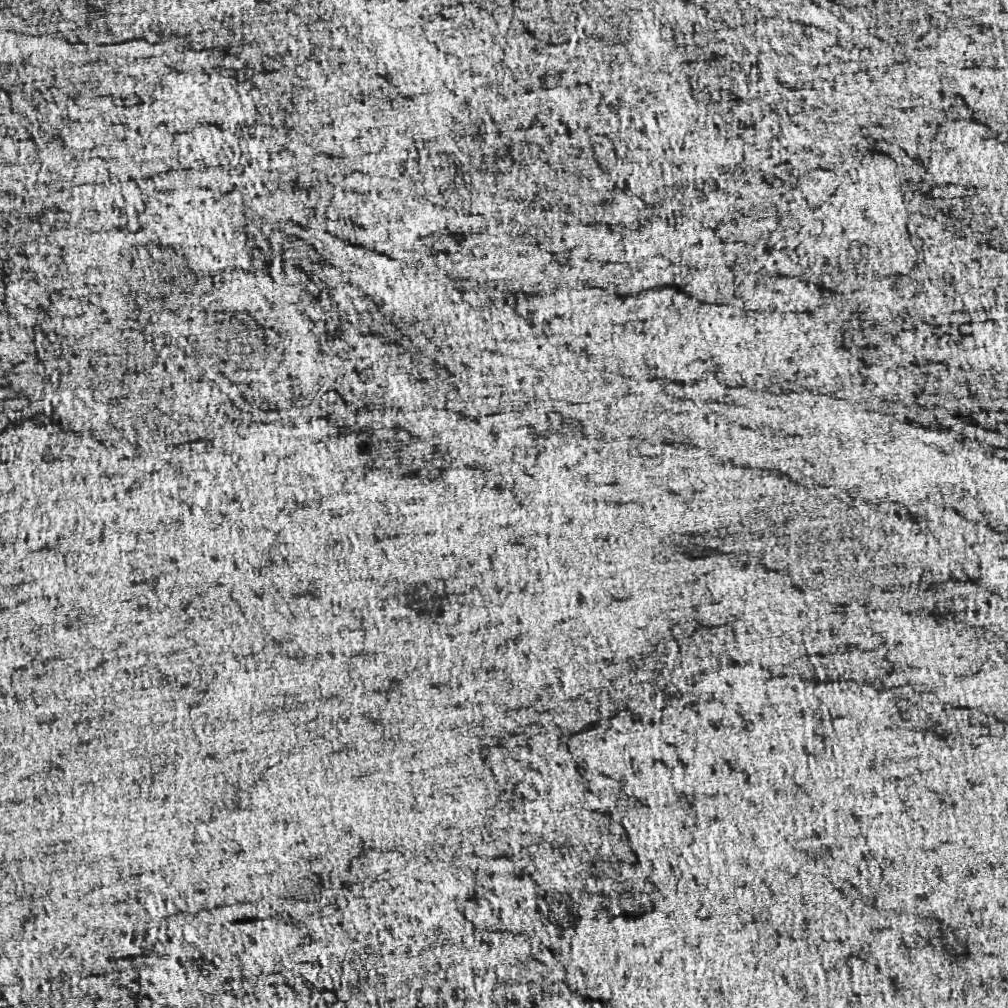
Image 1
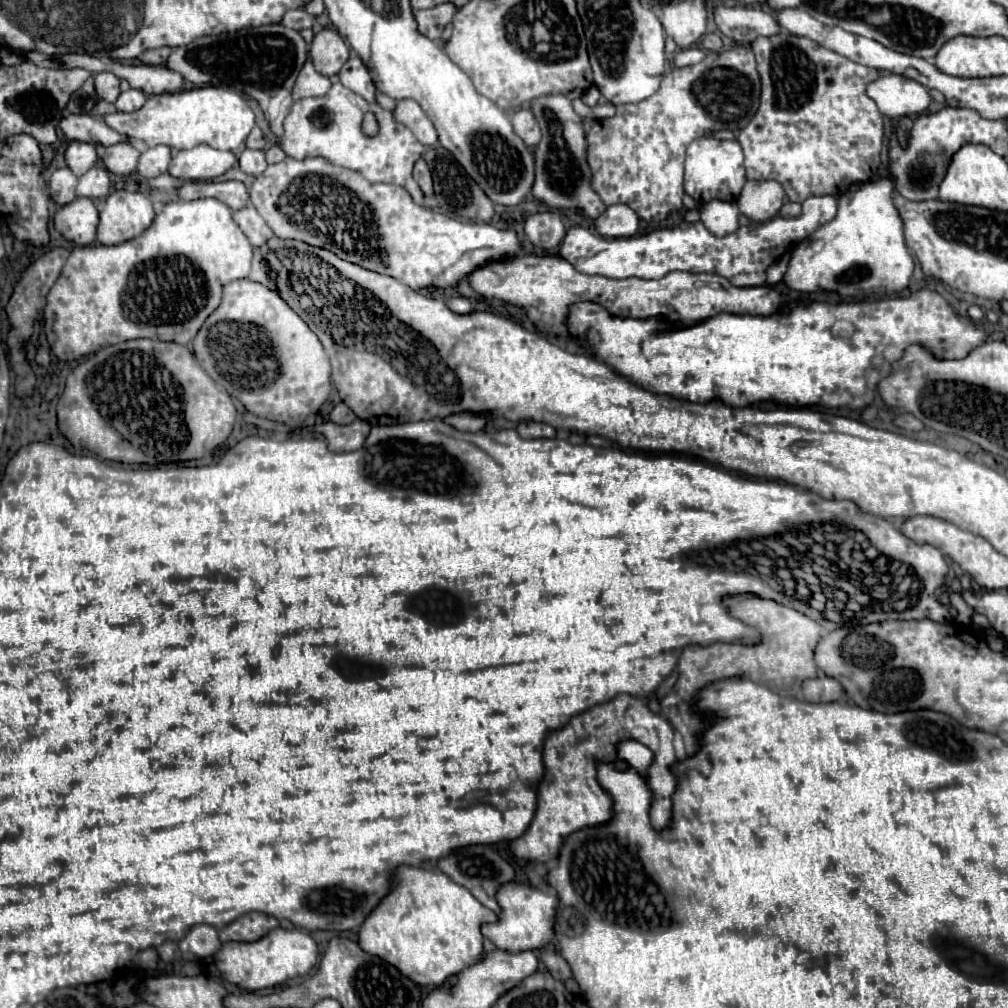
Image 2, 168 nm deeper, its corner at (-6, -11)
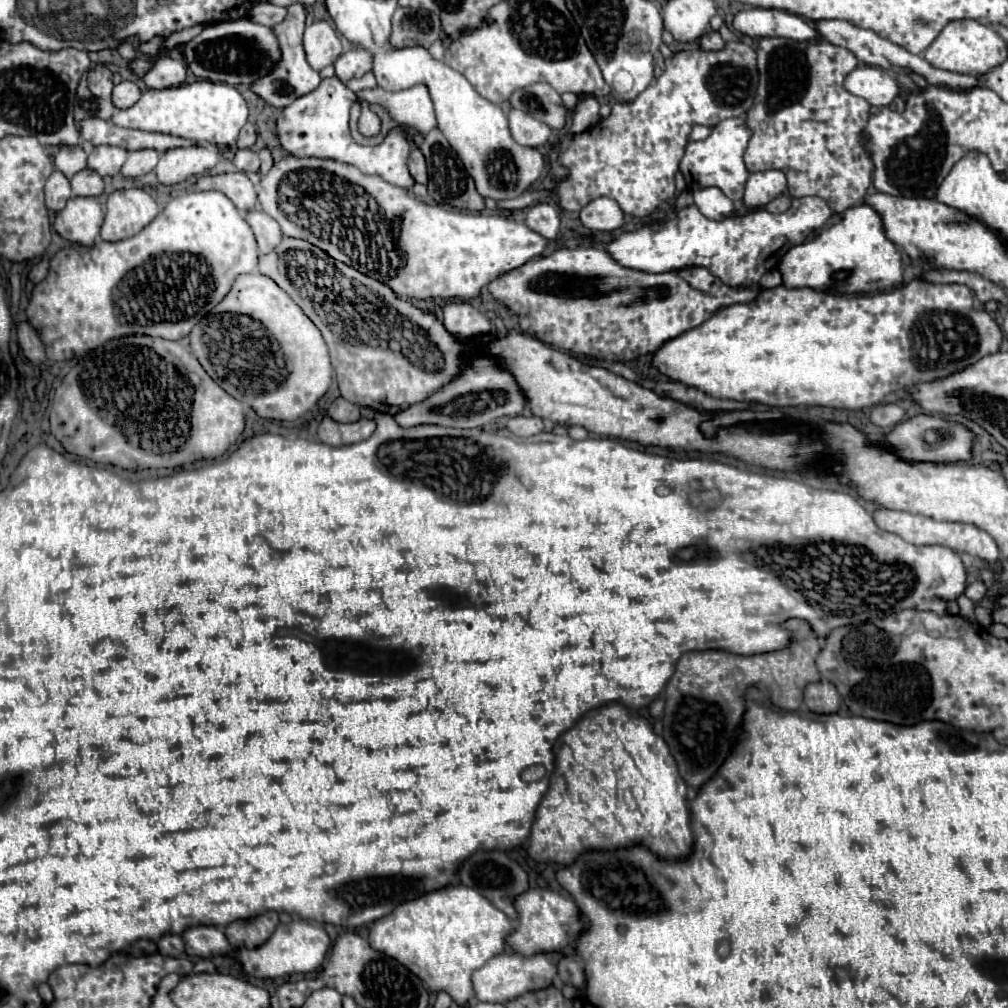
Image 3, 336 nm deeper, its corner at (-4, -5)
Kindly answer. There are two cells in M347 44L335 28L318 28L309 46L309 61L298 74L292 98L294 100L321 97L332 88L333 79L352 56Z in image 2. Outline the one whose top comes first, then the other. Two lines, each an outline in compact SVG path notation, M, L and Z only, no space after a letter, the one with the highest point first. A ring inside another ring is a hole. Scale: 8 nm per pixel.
M318 28L309 46L309 58L316 71L334 79L352 56L347 44L335 28Z
M309 59L298 74L292 89L292 98L299 100L309 97L321 97L328 93L329 89L332 88L332 84L333 79L318 73Z

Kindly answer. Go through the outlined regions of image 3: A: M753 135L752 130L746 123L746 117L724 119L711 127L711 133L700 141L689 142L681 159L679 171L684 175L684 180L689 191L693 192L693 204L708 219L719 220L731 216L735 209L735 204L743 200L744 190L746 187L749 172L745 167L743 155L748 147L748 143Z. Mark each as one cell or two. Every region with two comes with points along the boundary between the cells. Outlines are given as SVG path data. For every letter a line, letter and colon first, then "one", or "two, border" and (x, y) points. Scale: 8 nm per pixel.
A: two, border (693, 192), (705, 186), (716, 186), (735, 203)

